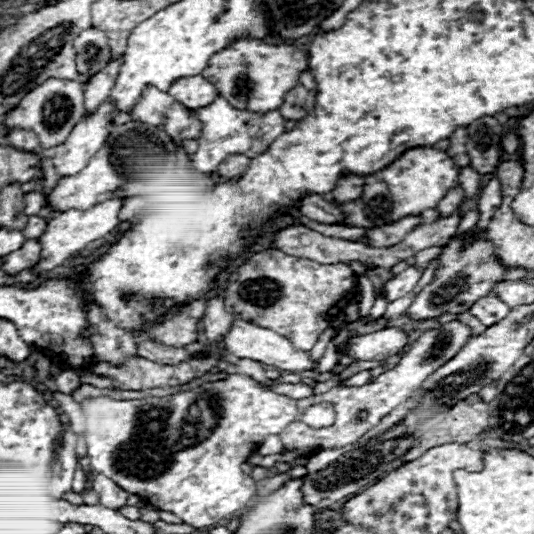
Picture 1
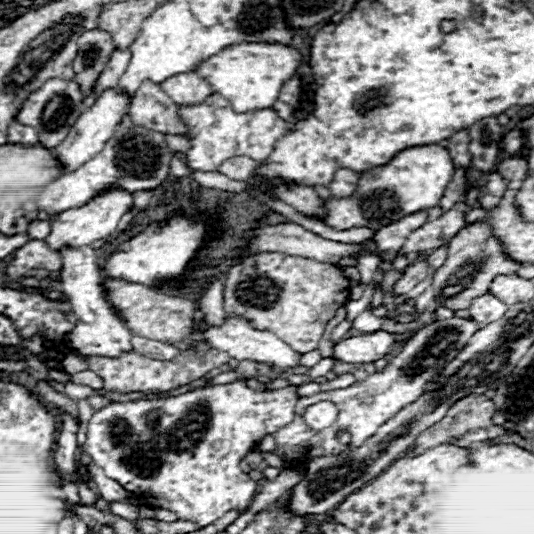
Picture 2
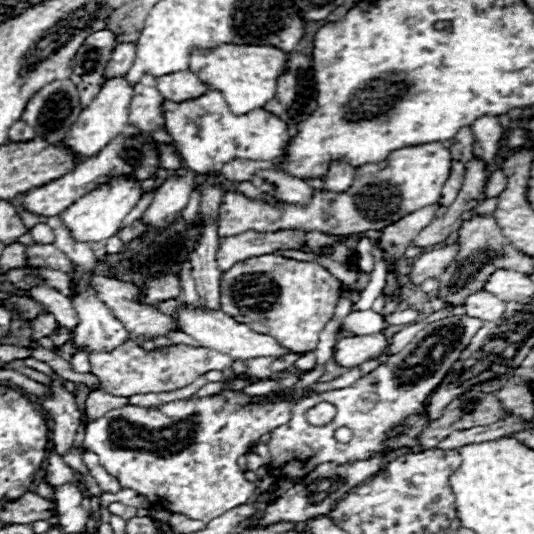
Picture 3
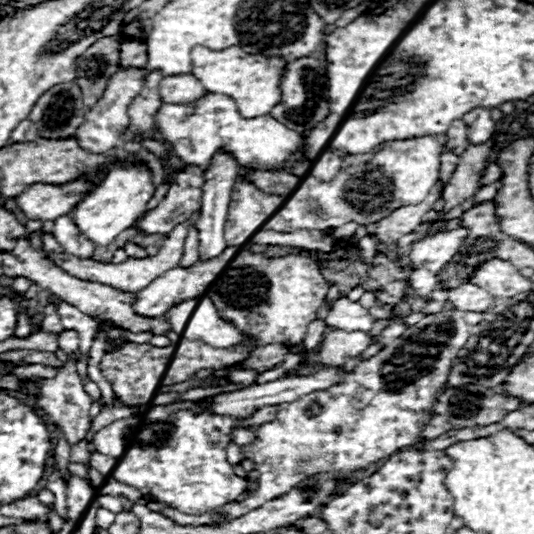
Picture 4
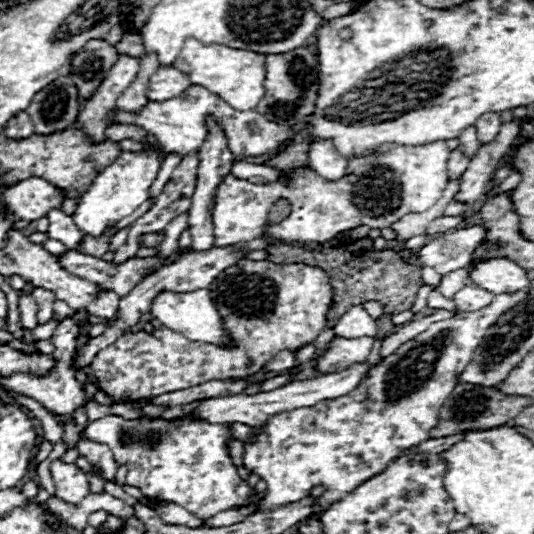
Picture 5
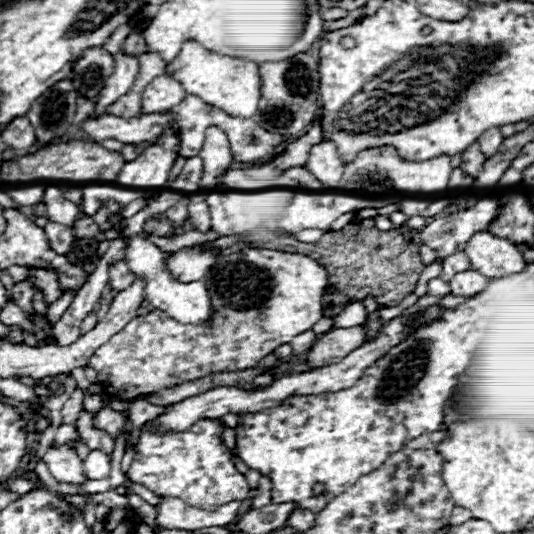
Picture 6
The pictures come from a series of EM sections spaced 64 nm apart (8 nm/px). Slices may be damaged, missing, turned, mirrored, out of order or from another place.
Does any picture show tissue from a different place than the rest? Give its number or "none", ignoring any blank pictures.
none

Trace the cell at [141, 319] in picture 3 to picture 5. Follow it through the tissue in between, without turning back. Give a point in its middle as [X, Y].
[21, 258]

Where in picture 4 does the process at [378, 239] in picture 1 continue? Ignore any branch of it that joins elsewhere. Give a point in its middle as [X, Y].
[405, 221]

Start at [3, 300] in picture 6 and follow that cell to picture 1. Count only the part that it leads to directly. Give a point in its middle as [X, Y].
[0, 335]

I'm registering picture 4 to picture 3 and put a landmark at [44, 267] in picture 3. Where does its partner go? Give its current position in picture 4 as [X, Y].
[51, 271]

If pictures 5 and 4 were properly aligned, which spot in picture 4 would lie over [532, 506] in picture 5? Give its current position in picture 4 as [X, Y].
[531, 505]

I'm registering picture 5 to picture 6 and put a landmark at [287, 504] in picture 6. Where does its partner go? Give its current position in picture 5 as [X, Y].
[287, 510]

